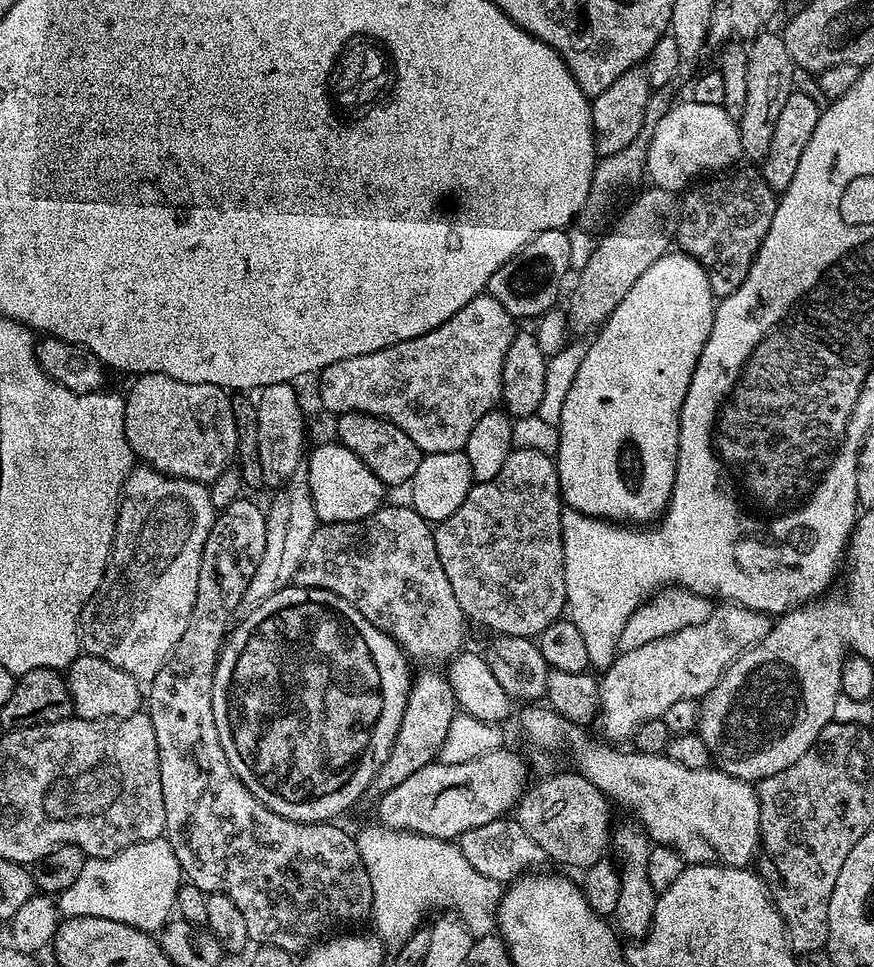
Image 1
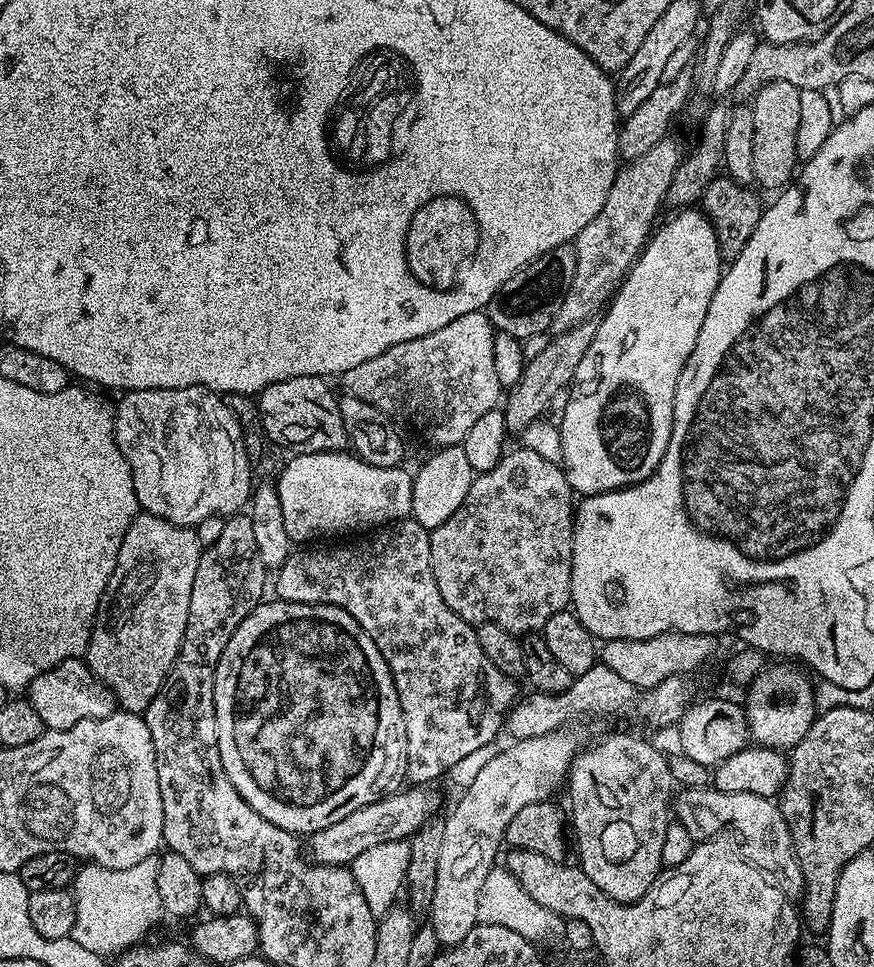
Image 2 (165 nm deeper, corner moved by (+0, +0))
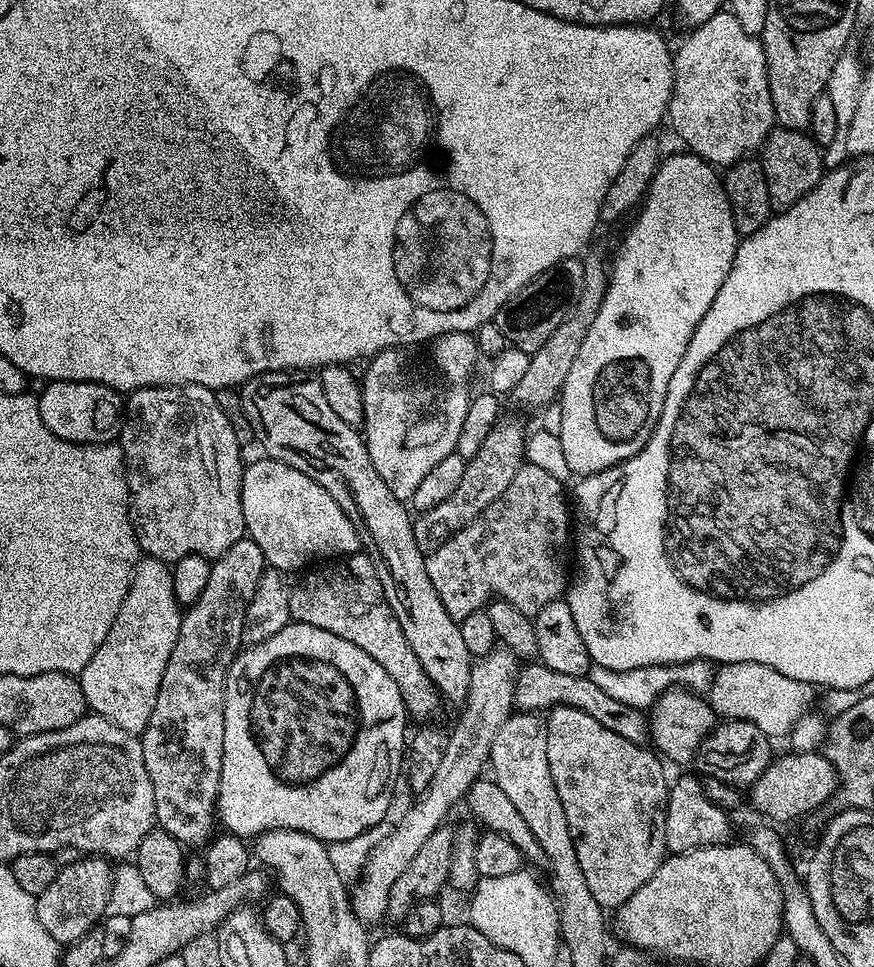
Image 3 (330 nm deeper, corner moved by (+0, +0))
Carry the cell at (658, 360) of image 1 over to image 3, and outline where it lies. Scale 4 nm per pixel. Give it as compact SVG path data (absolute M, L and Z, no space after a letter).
M680 150L677 156L665 155L661 159L660 167L656 169L654 178L648 187L648 194L644 197L642 207L635 213L635 216L636 221L629 226L628 233L625 234L624 241L621 242L620 249L616 252L616 261L610 264L608 289L602 298L598 318L594 318L594 326L590 326L586 339L582 342L582 350L578 350L578 358L574 358L574 366L570 366L570 374L566 374L564 388L558 397L562 408L562 430L559 434L562 451L566 454L570 472L580 478L592 476L596 472L626 462L634 454L638 454L644 449L646 442L652 436L652 431L656 428L658 418L662 414L662 406L666 402L666 390L670 378L674 378L674 370L678 370L678 362L682 362L682 354L686 354L686 346L690 346L690 338L694 334L698 322L702 322L702 318L706 318L706 310L710 310L710 302L714 302L714 298L718 298L718 290L722 290L722 282L726 282L726 274L730 274L730 266L734 262L734 254L736 253L738 233L734 226L732 207L726 198L721 173L707 160L696 156L693 152Z

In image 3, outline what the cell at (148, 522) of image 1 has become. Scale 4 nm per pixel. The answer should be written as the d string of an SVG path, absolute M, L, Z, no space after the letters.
M141 559L132 572L128 593L118 610L118 618L114 618L114 626L110 626L110 634L106 634L106 642L94 650L94 658L90 658L78 673L82 694L95 715L114 722L114 726L127 732L143 733L150 722L150 714L154 714L154 702L158 698L166 662L170 662L170 650L174 650L174 642L178 642L181 615L182 606L174 594L171 567L163 560Z

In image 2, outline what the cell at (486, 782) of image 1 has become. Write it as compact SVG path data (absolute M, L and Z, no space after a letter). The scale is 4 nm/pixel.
M408 786L405 789L405 792L393 791L391 794L381 795L370 806L362 806L354 810L354 814L346 814L342 822L334 822L334 826L326 826L311 833L307 837L308 844L306 840L307 851L308 848L312 851L311 859L317 864L348 866L358 858L358 854L362 854L362 850L370 850L370 846L395 840L407 841L437 815L440 796L432 786Z

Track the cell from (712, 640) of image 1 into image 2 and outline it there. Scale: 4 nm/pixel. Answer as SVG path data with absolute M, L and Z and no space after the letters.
M567 727L554 730L550 734L542 734L542 738L526 738L509 743L509 748L500 748L482 766L481 772L463 789L460 801L452 808L448 817L443 817L443 845L439 853L437 882L434 887L433 902L430 907L430 926L436 932L441 945L454 946L470 934L478 923L478 894L482 890L482 882L486 882L486 874L494 871L492 864L501 855L500 848L504 844L506 826L510 826L510 818L518 814L528 804L536 804L539 800L547 800L556 787L563 785L568 779L568 769L576 760L576 753L581 751L582 743Z

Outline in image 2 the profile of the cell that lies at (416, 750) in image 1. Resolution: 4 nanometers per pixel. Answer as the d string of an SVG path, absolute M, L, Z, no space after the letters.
M409 518L349 540L352 540L349 544L328 542L323 546L300 546L289 551L284 565L274 572L274 596L286 602L332 604L346 610L346 614L350 614L350 618L354 618L354 622L370 634L374 646L378 646L382 658L386 658L386 666L392 672L392 681L400 695L400 709L406 722L404 775L407 783L428 786L439 776L446 775L448 771L451 773L466 754L474 754L474 750L495 741L495 736L505 727L508 709L518 699L517 681L502 674L502 670L498 670L494 662L482 654L476 628L442 602L442 594L438 594L438 582L434 582L434 570L430 566L429 529Z

